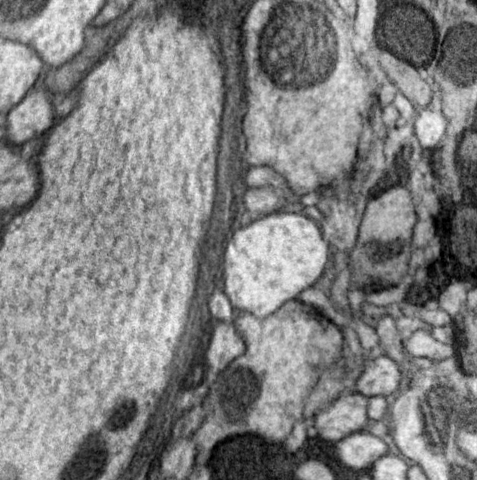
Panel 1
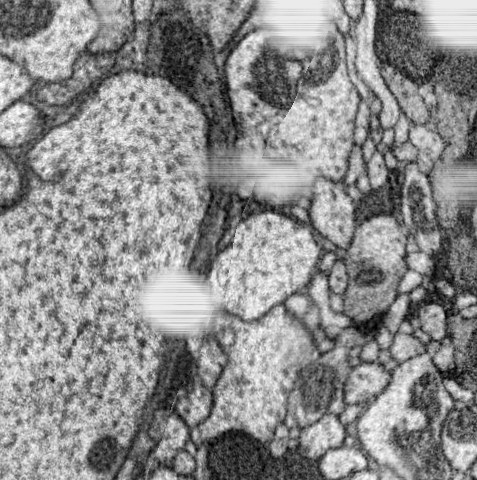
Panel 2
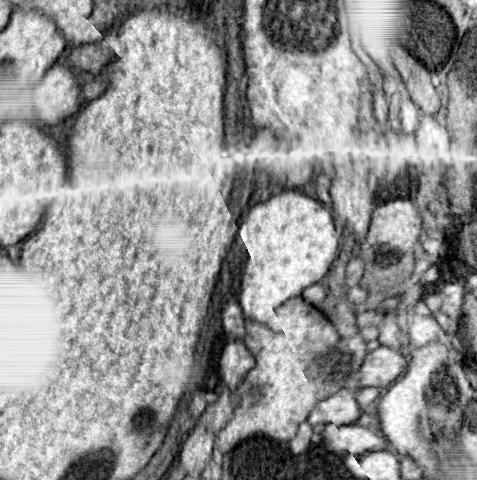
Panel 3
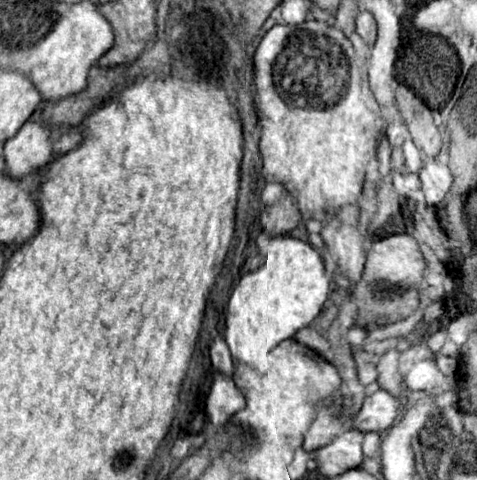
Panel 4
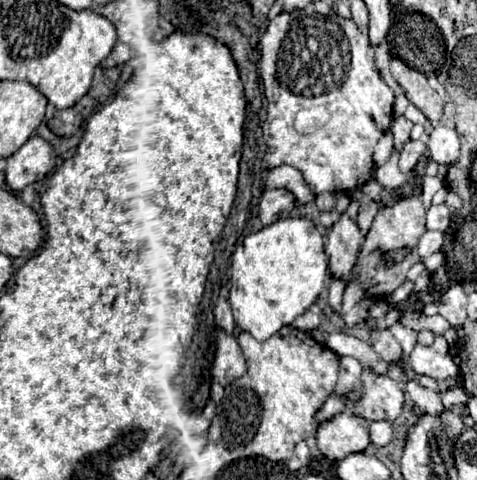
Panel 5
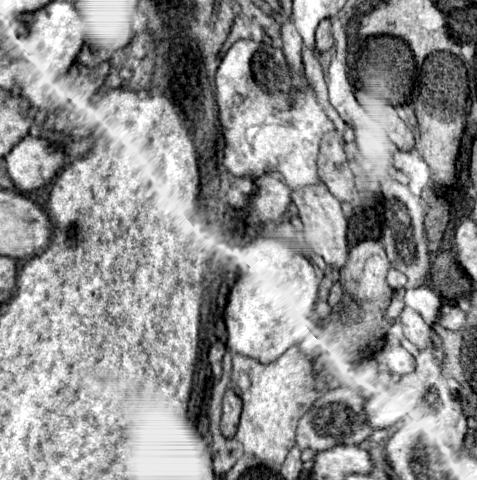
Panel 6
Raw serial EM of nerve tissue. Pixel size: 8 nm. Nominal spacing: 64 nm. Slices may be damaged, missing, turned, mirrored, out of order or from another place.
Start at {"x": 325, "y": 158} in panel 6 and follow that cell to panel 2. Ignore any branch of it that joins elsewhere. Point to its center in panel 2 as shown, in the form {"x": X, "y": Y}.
{"x": 355, "y": 167}

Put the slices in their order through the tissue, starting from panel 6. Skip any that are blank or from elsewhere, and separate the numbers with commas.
6, 2, 3, 4, 1, 5

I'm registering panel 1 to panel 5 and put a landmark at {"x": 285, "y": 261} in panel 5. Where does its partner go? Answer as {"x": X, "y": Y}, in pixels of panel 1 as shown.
{"x": 282, "y": 248}

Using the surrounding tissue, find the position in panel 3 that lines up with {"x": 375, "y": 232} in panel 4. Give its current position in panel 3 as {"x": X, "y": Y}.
{"x": 381, "y": 194}

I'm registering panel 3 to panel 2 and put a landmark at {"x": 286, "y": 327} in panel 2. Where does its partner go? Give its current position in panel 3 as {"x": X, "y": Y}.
{"x": 302, "y": 315}

